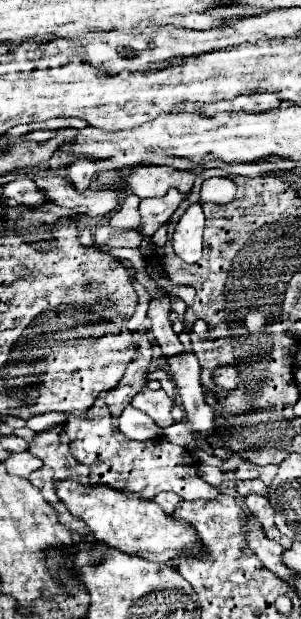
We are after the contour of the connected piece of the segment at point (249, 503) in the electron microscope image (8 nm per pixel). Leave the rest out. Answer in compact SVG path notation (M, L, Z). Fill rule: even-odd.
M249 495L244 500L244 506L248 514L258 519L269 539L273 539L277 543L283 539L283 535L279 533L274 521L274 509L265 495Z

